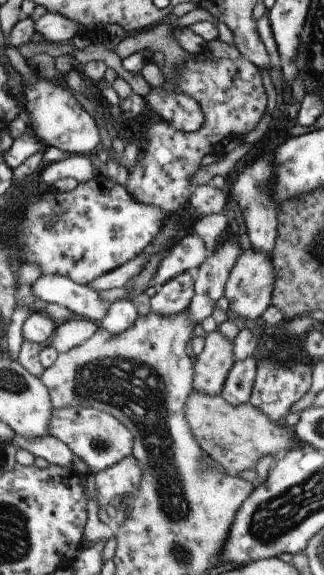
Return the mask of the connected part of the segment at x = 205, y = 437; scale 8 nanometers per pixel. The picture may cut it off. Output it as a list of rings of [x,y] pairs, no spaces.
[[[191,388],[182,411],[198,445],[229,476],[237,475],[246,468],[254,470],[256,461],[264,455],[274,455],[277,458],[292,445],[298,444],[292,428],[268,421],[266,416],[249,402],[239,406],[230,405],[219,393],[209,396]]]

